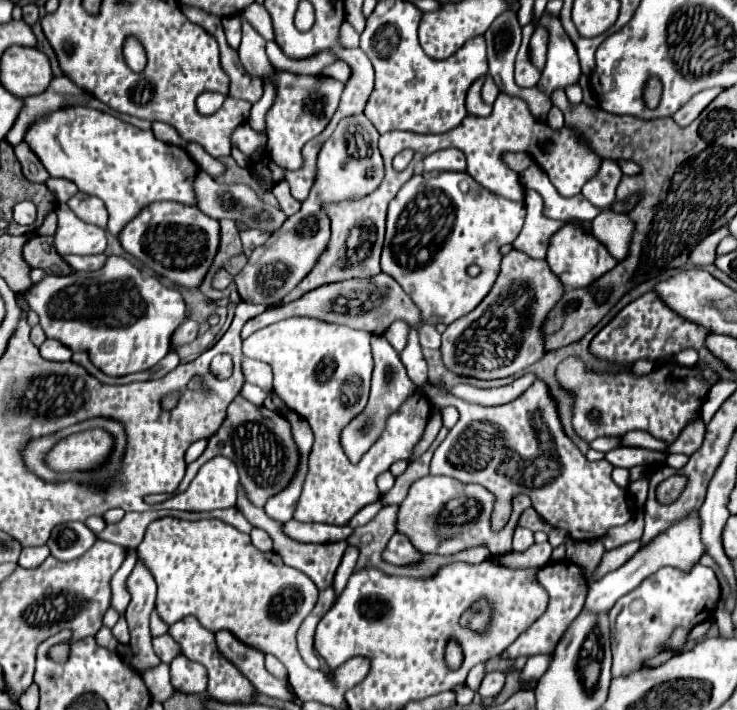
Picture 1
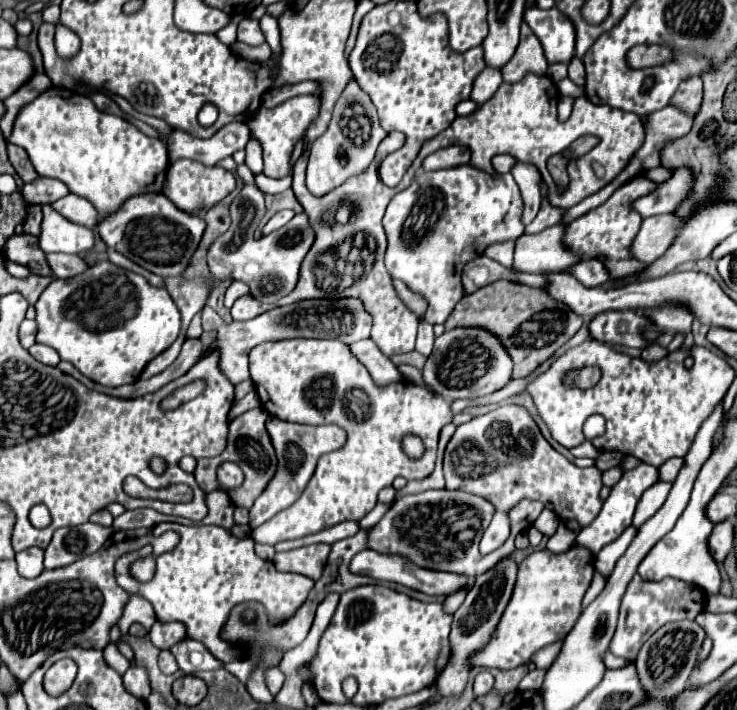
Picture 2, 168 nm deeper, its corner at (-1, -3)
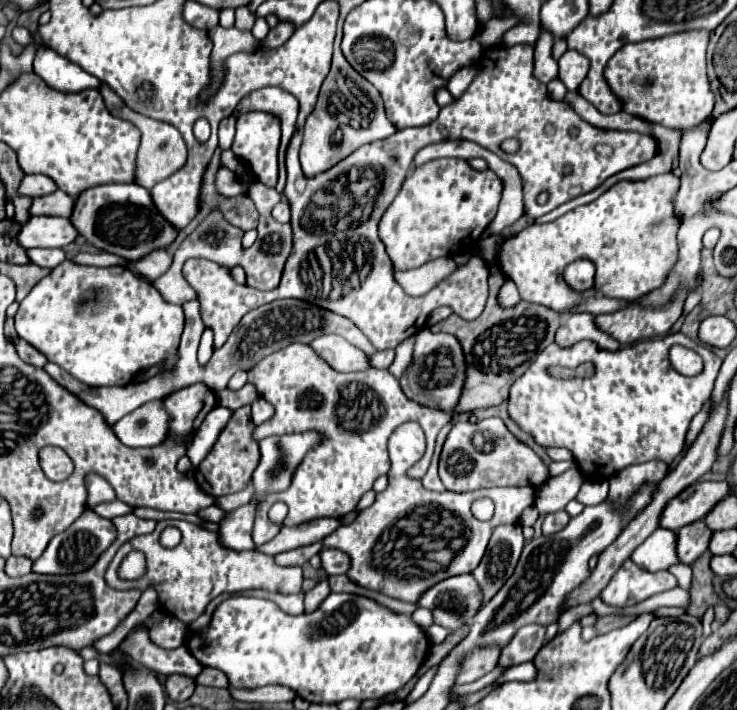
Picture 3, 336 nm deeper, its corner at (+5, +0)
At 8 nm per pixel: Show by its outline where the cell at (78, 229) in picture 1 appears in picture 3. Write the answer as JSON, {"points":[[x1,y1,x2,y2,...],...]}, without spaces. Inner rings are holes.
{"points":[[32,216,20,230,18,242,24,248,64,248,74,242,78,230,74,230,68,218,58,216]]}

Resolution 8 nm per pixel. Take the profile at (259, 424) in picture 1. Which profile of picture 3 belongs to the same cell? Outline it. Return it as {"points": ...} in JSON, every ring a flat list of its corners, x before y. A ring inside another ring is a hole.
{"points":[[242,406,232,414,230,422,220,432,214,448,200,462,198,472,194,472,198,486,206,494,218,498,218,496,224,496,224,494,240,492,250,484,252,472,256,470,256,466,260,462,260,450,258,450,258,442,254,440,254,428,256,428,256,424,250,418,250,406]]}

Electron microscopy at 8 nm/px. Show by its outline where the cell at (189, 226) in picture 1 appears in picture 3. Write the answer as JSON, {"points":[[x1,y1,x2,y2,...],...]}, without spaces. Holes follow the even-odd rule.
{"points":[[104,184,90,190,84,190,76,198,74,214,70,222,76,226,76,230,96,248,104,252,118,254,126,258,128,262,142,260,150,252,154,252,158,246,168,248,176,236,178,228,170,226,162,214,158,214,158,208,154,206,150,198,150,190,138,186,138,184]]}

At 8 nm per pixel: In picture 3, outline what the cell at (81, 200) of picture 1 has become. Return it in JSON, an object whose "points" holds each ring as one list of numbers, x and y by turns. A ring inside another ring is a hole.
{"points":[[56,190,48,196,38,196,32,202,30,214,38,216,38,214,46,214,46,216,64,216,70,218,74,210,74,198,70,198,66,192]]}

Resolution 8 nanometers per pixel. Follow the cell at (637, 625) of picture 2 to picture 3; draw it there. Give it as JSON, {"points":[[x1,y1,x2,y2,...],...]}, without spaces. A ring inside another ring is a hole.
{"points":[[626,560,612,576,608,586,600,592,600,598,608,606,634,606,642,600,676,588,678,582,670,572,650,574,638,568,632,560]]}

